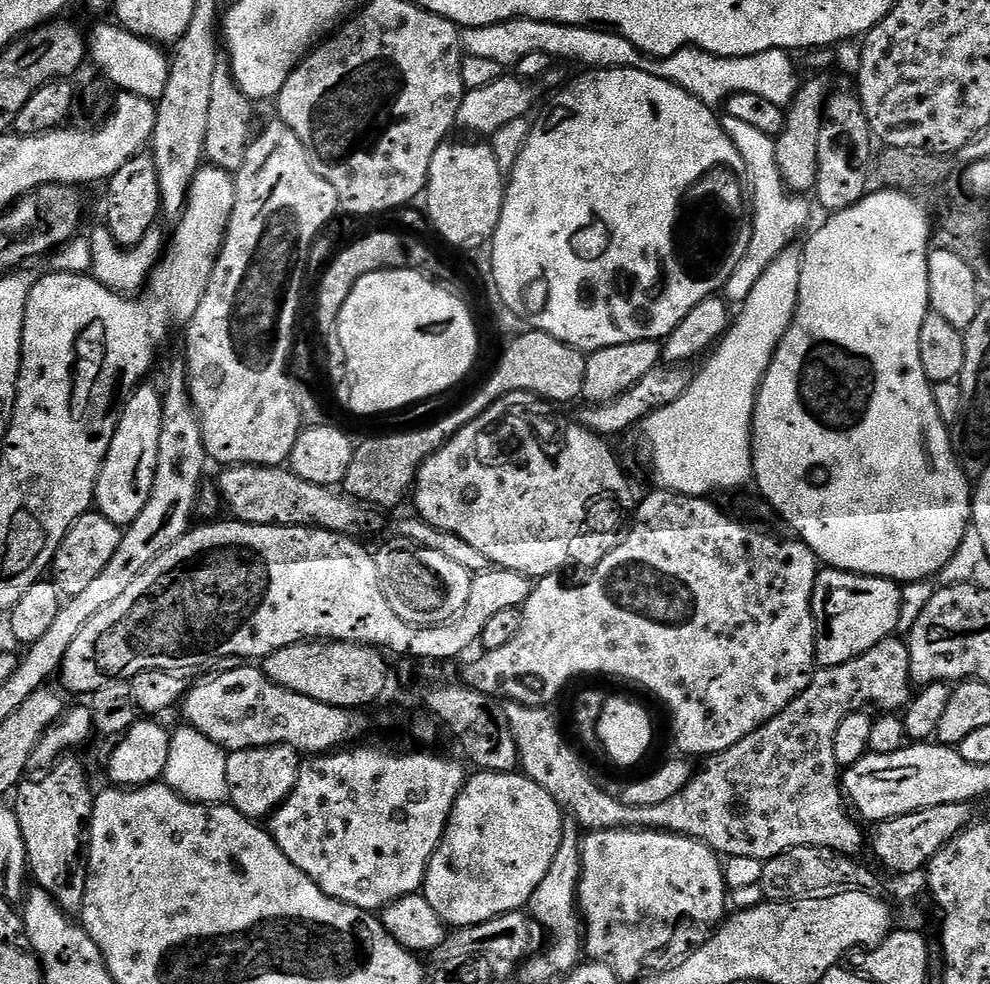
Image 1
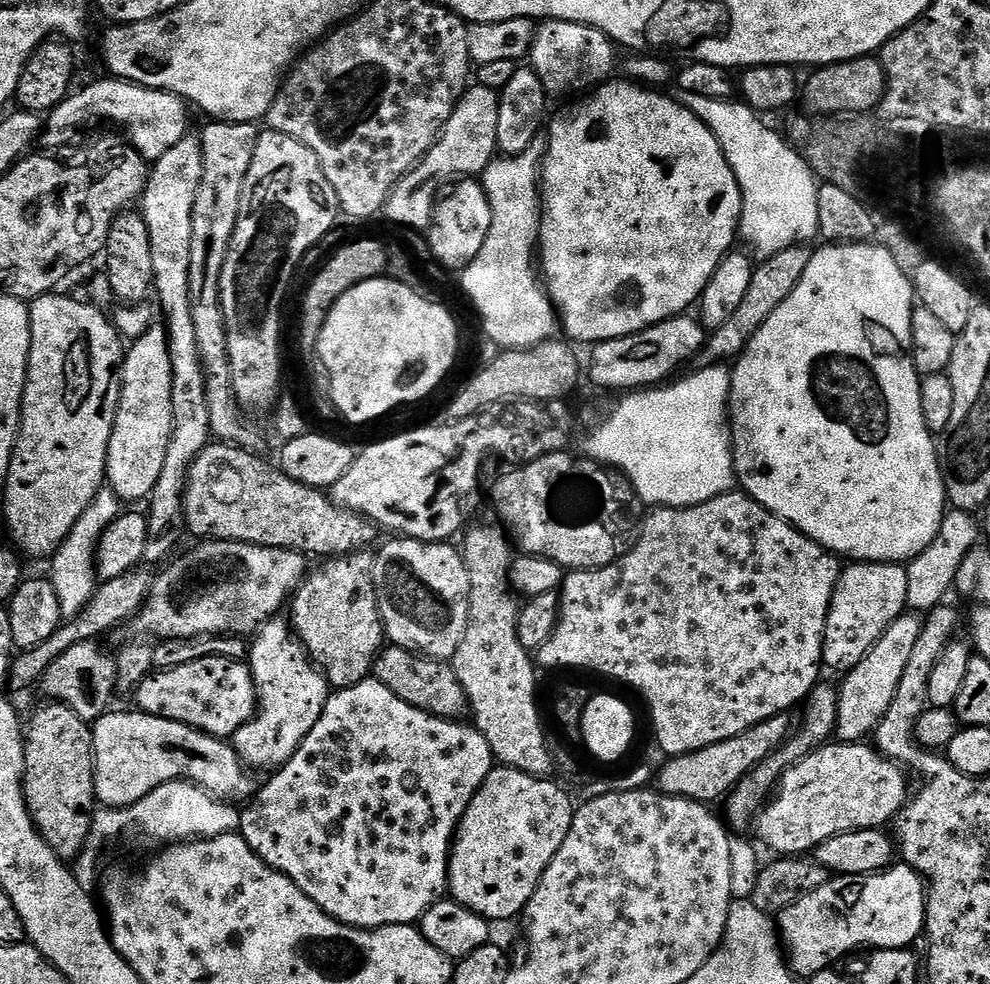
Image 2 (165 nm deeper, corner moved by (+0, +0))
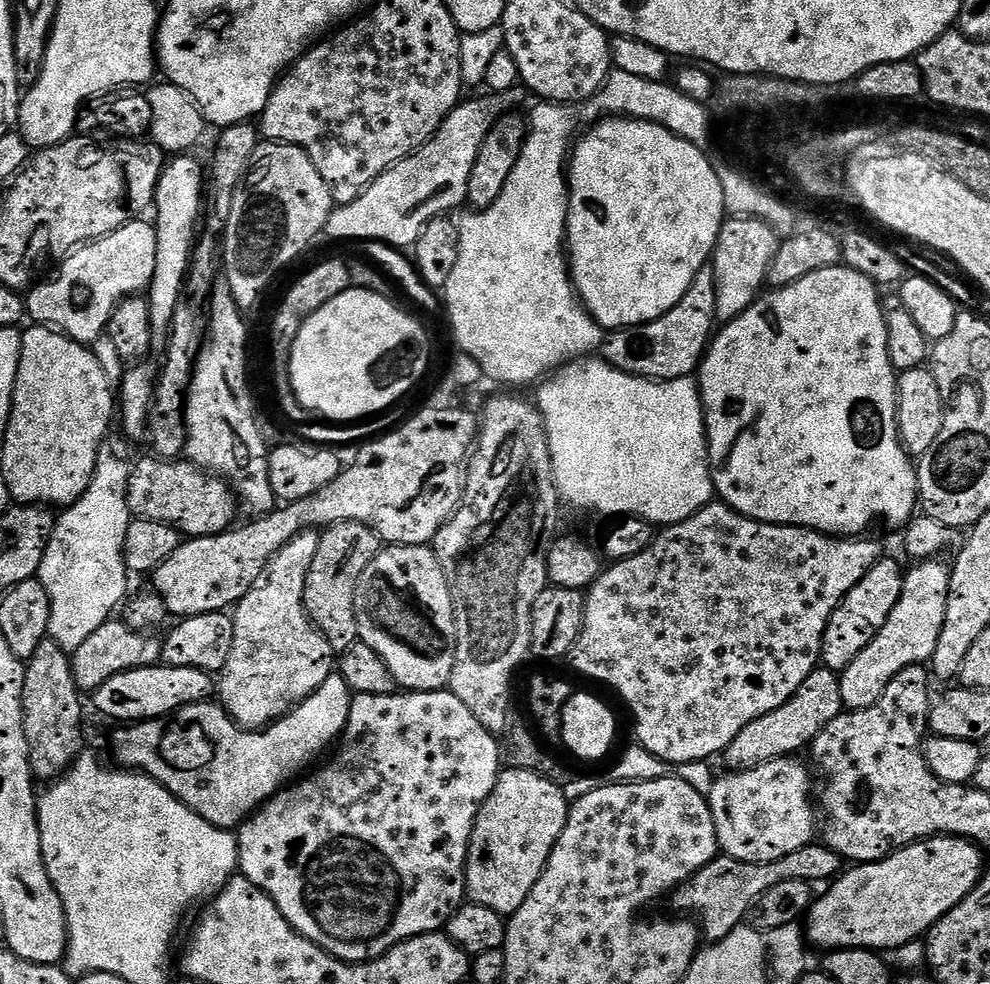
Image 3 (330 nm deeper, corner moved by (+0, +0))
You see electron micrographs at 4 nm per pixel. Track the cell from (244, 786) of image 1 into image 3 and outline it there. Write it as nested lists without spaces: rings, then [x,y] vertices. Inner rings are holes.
[[[309,530],[293,538],[273,558],[262,583],[235,605],[234,650],[218,680],[218,700],[237,726],[249,732],[283,720],[333,675],[334,650],[304,610],[304,587],[320,537],[319,531]]]

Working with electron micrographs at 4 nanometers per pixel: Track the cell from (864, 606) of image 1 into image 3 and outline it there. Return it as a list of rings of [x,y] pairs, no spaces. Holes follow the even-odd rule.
[[[881,558],[864,575],[862,582],[858,582],[848,591],[846,598],[833,610],[830,622],[824,631],[824,641],[820,651],[823,667],[839,674],[850,666],[850,662],[854,662],[854,658],[858,658],[858,654],[862,654],[862,650],[866,650],[866,646],[870,646],[878,630],[886,626],[902,594],[904,574],[905,569],[900,568],[898,561]]]

